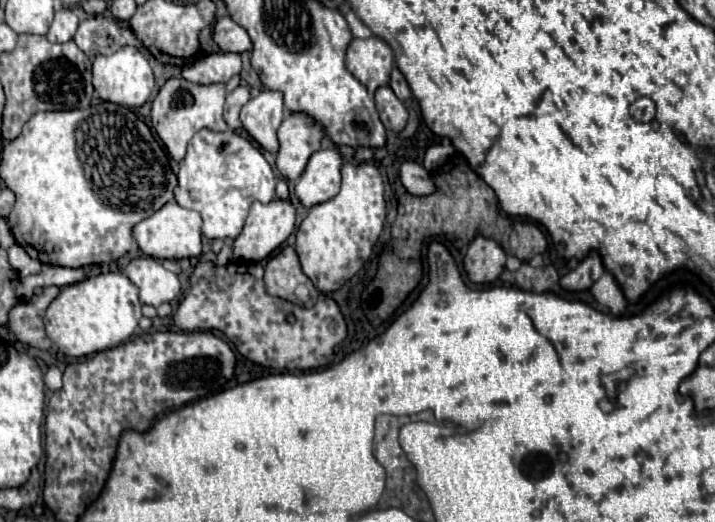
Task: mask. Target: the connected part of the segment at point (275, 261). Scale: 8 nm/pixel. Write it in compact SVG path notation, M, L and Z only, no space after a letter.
M285 246L277 256L273 256L267 262L267 266L265 266L265 286L267 286L267 292L271 296L301 304L293 294L295 286L301 284L301 282L307 284L307 288L311 290L311 300L317 300L317 290L313 288L311 280L303 274L299 260L297 260L297 254L291 246Z

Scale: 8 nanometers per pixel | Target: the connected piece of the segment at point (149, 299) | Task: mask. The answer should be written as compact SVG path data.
M141 256L127 264L125 268L127 278L131 278L131 284L139 288L139 300L141 304L159 306L163 302L171 302L179 296L181 284L177 274L165 270L159 260Z

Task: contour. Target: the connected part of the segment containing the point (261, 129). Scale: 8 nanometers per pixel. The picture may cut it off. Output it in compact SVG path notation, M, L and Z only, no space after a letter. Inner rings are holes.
M263 90L241 108L241 124L245 132L267 152L277 154L277 128L283 122L283 94Z

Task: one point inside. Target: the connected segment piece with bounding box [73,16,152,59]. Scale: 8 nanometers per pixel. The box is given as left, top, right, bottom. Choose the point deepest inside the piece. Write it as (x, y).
(101, 35)

